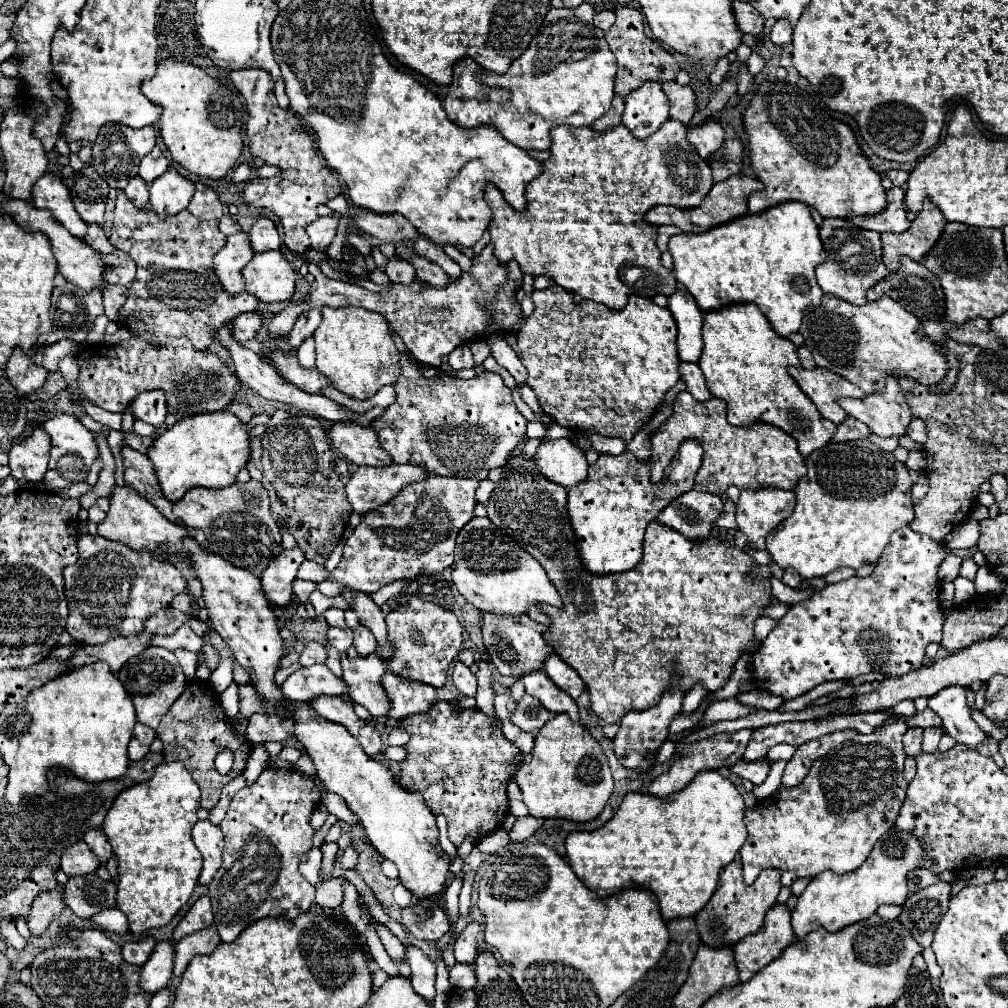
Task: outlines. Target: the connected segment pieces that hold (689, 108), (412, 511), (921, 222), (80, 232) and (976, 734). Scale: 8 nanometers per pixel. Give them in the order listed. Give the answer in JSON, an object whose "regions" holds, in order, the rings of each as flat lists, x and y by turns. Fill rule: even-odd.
{"regions":[[[665,82,663,92,665,92,665,96,671,104,669,116,673,120,679,120,679,122,687,124,693,118,695,110,697,110,695,94,693,94,691,86,679,86,677,82]],[[429,476,429,480,421,480,405,488,397,500,367,512,345,542,339,566,327,580,319,582,317,590,331,598,339,596,345,588,371,594,399,578,443,572,453,564,455,538,459,530,473,518,477,486,479,480],[409,526,411,530,407,530]],[[927,197,923,209,911,222,909,232,903,232,903,234,885,232,885,236,881,236,885,266,891,272,897,272,897,268,901,264,901,256,909,256,911,260,921,262,931,252,931,248,937,244,937,240,941,238,945,224,947,224,945,216]],[[47,172,43,178,37,180,37,184,33,186,33,206,51,210,55,220,63,224,73,236,85,236,87,224,75,212,69,190,57,174]],[[943,688,937,696,929,698,929,708,943,720,945,732,967,748,977,748,987,736,971,718,965,688]]]}

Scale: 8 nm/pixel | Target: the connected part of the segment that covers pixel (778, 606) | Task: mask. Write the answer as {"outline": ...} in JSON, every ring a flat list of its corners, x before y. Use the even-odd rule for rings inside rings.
{"outline":[[782,602,772,603,769,606,764,608,764,612,767,616,779,620,782,618,788,611,789,606]]}

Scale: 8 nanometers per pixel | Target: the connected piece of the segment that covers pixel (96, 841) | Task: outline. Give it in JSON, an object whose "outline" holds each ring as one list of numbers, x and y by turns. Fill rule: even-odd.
{"outline":[[101,830,101,832,89,832,89,836,85,836,85,842,87,842,87,846,93,850,93,854,99,856,101,864,105,864,105,862,113,856,111,846,109,846,103,830]]}

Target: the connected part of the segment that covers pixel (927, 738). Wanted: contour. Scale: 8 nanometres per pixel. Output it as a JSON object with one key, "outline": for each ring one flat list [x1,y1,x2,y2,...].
{"outline":[[929,728,929,732,925,732,925,736,923,736,921,750,923,750,925,754,935,752,935,750,937,750,937,744,939,744,939,740,941,740,941,736,943,736,943,728,941,728,941,732,933,732,933,728]]}

